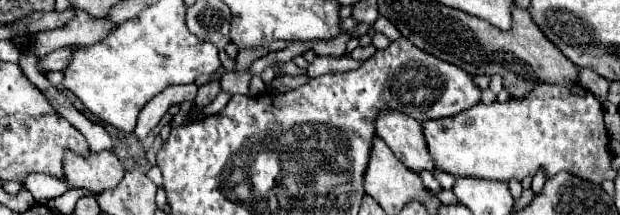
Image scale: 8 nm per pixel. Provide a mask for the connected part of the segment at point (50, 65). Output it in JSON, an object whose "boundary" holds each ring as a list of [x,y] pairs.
{"boundary":[[[56,49],[56,51],[40,57],[38,59],[40,71],[46,73],[46,71],[60,71],[60,69],[64,69],[66,63],[68,63],[68,53],[70,51],[66,51],[66,49]]]}

